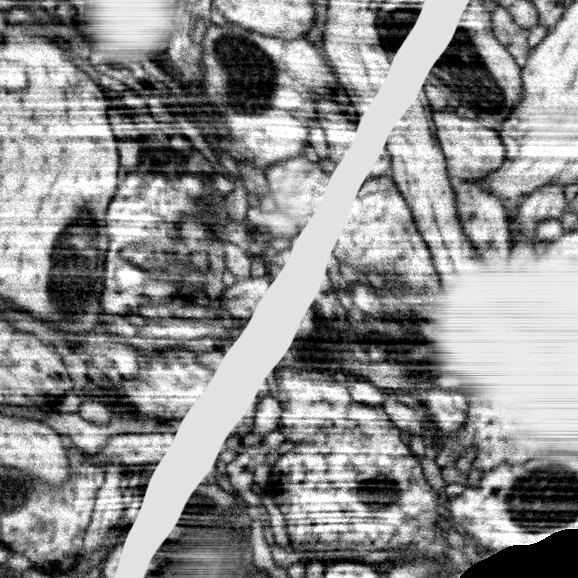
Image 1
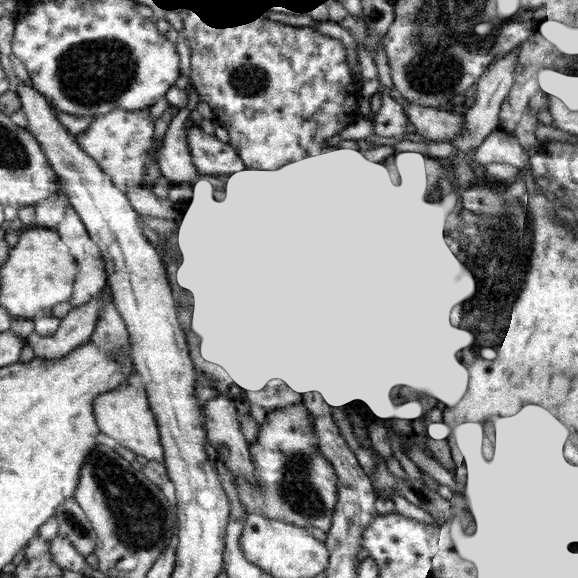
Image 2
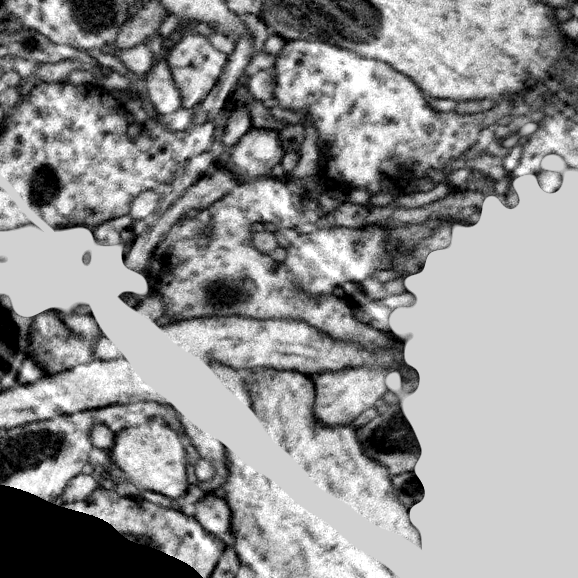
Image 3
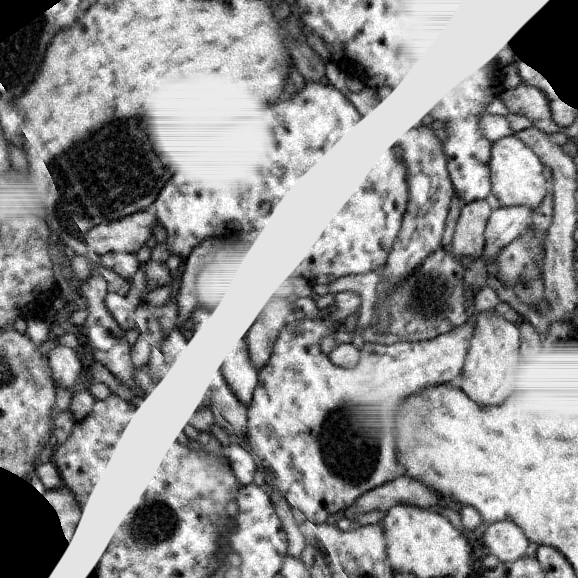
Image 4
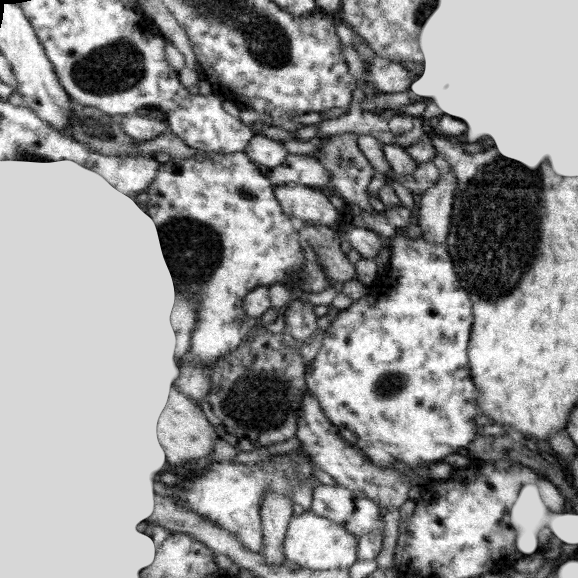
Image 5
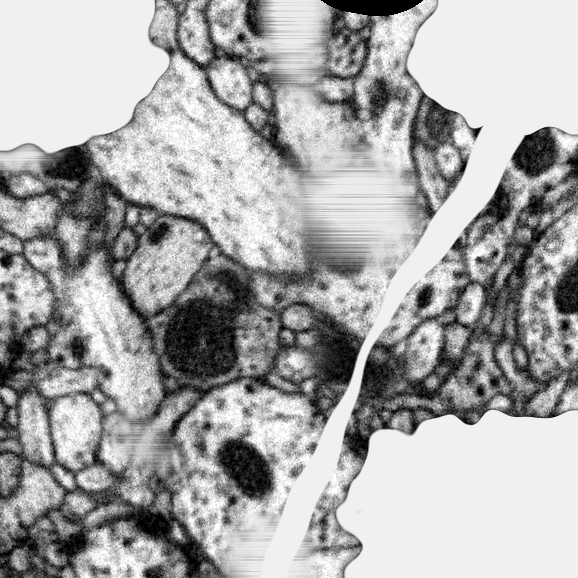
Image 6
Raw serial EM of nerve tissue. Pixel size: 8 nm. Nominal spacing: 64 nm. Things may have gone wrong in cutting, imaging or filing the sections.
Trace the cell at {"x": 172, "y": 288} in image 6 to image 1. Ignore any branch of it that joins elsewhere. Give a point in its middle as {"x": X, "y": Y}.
{"x": 473, "y": 152}

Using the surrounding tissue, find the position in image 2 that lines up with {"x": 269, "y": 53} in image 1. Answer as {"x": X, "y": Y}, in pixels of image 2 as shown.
{"x": 275, "y": 502}

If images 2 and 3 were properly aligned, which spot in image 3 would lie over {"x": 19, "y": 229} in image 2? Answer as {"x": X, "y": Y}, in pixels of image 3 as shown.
{"x": 105, "y": 464}

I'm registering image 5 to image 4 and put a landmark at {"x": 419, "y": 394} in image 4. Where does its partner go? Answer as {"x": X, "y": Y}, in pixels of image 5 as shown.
{"x": 181, "y": 339}

